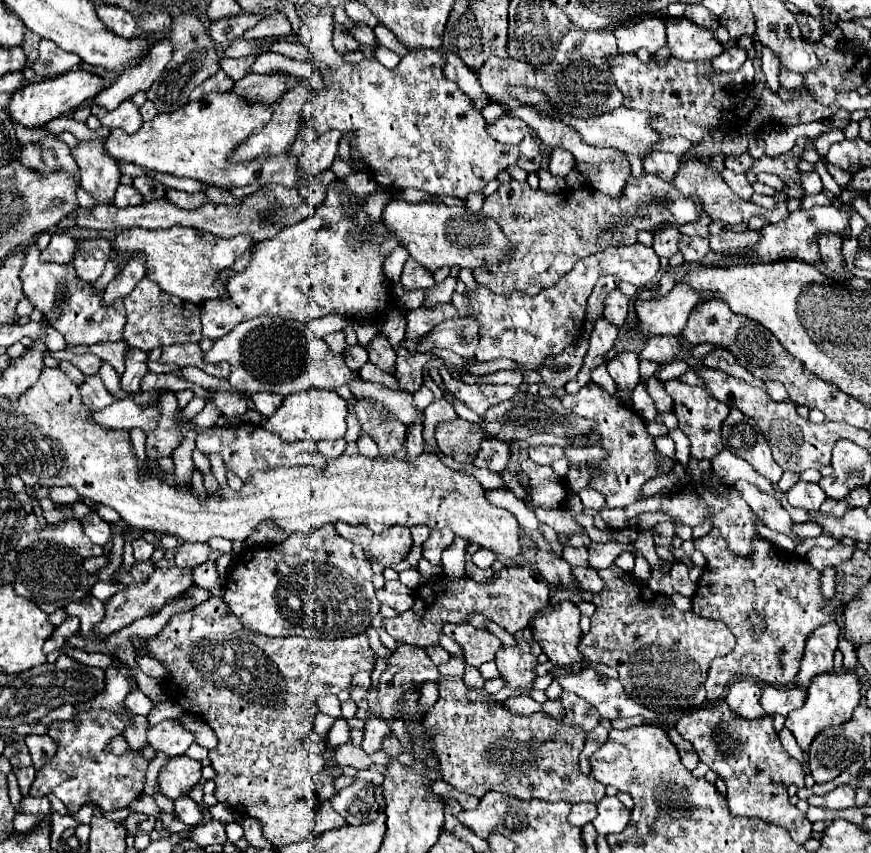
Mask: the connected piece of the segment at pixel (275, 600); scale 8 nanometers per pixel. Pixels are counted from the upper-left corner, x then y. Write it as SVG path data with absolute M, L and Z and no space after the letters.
M333 524L315 528L313 532L293 532L285 542L267 548L253 548L241 554L225 584L225 602L241 624L251 632L261 632L265 636L303 636L303 638L337 638L355 636L371 626L371 620L379 612L379 600L371 584L373 570L361 546L341 538Z

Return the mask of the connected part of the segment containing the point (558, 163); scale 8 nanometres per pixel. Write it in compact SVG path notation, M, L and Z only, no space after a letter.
M555 148L555 152L551 154L551 160L549 160L549 172L557 178L565 178L571 170L573 170L573 156L563 150L563 148Z

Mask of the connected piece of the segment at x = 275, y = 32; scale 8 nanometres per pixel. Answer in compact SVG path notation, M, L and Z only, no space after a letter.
M285 14L265 16L257 26L247 30L243 34L245 40L267 40L267 38L279 38L291 34L291 22L285 18Z

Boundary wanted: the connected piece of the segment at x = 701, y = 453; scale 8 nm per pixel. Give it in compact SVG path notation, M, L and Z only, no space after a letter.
M669 380L663 384L665 392L673 398L673 414L679 420L679 428L687 434L689 442L691 442L691 456L701 460L701 458L713 458L723 450L721 444L721 426L723 420L729 416L729 406L721 404L719 400L715 400L713 396L709 396L709 392L703 386L687 386L679 380Z

